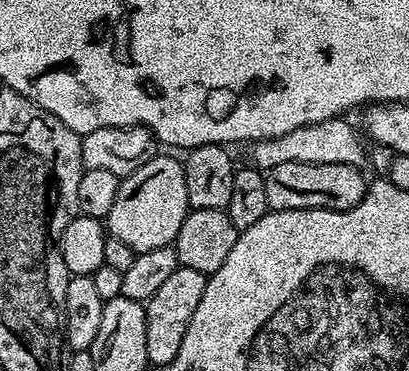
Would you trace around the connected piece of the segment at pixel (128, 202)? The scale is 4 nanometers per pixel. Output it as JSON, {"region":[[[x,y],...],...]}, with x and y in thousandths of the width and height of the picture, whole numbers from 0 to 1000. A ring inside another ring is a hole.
{"region":[[[384,412],[367,434],[357,434],[357,445],[296,480],[289,531],[279,531],[279,553],[269,553],[259,623],[264,633],[289,639],[289,650],[308,650],[308,660],[318,660],[318,671],[335,682],[408,666],[428,658],[435,617],[445,617],[445,596],[460,582],[462,566],[447,437],[438,426],[418,429],[411,418]]]}

